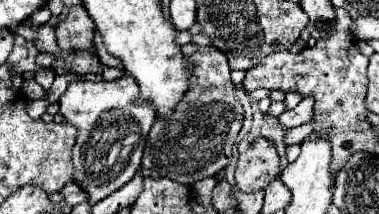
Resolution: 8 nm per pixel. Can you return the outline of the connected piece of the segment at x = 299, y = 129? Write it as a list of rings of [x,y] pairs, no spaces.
[[[312,122],[291,128],[285,136],[284,143],[286,147],[289,145],[301,144],[305,137],[309,136],[313,131],[314,126]]]

